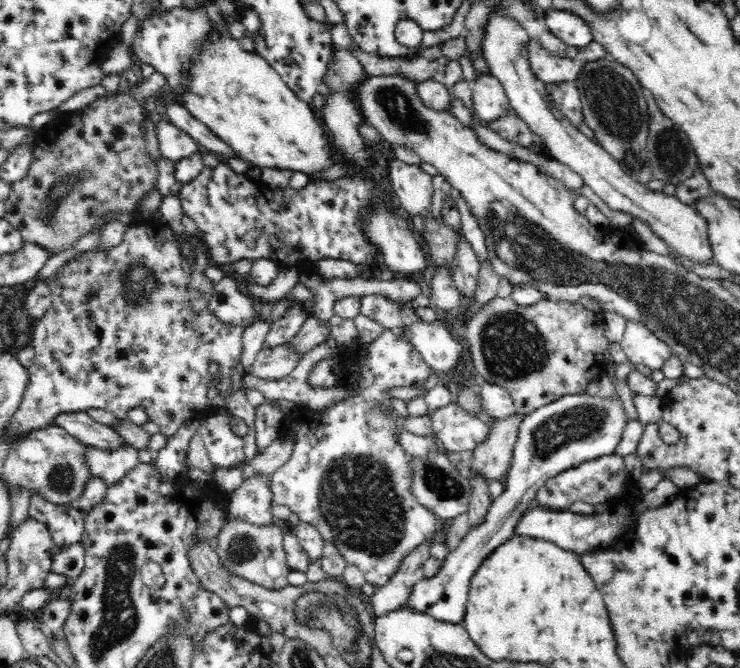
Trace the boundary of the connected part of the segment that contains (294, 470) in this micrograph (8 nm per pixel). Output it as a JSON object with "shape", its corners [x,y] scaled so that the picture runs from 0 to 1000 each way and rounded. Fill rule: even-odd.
{"shape":[[[526,493],[519,496],[516,503],[512,503],[508,509],[496,515],[497,527],[495,530],[477,530],[476,522],[466,521],[465,525],[458,527],[458,536],[461,546],[457,546],[457,564],[462,566],[466,561],[478,563],[484,569],[484,581],[462,581],[470,585],[468,593],[462,593],[457,602],[438,608],[435,614],[424,614],[418,609],[408,609],[399,614],[392,620],[384,635],[382,648],[397,653],[397,677],[392,683],[392,689],[381,698],[374,707],[362,713],[364,731],[368,737],[368,750],[373,756],[384,756],[392,760],[396,768],[400,768],[407,781],[424,787],[435,807],[446,810],[454,816],[454,820],[459,825],[459,829],[466,835],[470,846],[478,846],[484,849],[493,862],[497,874],[505,877],[505,883],[519,877],[519,873],[524,871],[532,858],[539,852],[541,843],[546,838],[550,829],[554,829],[559,822],[565,822],[573,811],[584,810],[586,805],[588,793],[593,790],[593,772],[576,757],[568,756],[562,741],[559,741],[559,708],[557,708],[557,686],[551,683],[545,668],[539,662],[541,644],[534,633],[534,623],[531,623],[532,612],[530,611],[530,593],[524,588],[528,581],[538,581],[538,578],[557,578],[562,572],[570,573],[581,561],[589,558],[584,554],[584,549],[570,536],[565,522],[549,506],[541,500],[535,500]]]}

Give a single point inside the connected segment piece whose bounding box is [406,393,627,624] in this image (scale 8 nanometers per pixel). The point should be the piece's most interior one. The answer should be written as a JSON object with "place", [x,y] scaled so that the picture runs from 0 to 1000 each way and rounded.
{"place":[776,642]}

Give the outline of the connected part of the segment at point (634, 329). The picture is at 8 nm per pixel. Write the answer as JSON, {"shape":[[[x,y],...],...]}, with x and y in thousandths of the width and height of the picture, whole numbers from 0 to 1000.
{"shape":[[[847,481],[838,518],[851,545],[869,545],[882,555],[893,554],[897,540],[907,534],[905,519],[876,490],[859,481]]]}

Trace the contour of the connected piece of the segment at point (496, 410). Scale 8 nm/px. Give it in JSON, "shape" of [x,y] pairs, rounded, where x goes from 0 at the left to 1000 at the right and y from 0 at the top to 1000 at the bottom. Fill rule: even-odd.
{"shape":[[[650,569],[647,590],[653,614],[668,627],[680,627],[697,620],[695,597],[680,578]]]}

